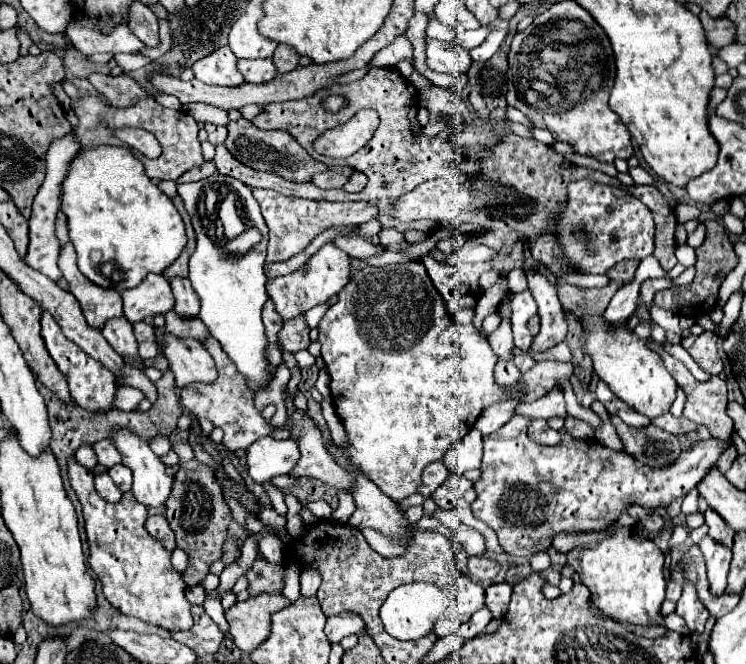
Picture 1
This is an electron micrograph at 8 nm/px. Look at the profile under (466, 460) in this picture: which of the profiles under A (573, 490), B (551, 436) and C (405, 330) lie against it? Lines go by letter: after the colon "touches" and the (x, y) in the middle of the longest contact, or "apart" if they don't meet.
A: touches (482, 451)
B: apart
C: touches (456, 442)

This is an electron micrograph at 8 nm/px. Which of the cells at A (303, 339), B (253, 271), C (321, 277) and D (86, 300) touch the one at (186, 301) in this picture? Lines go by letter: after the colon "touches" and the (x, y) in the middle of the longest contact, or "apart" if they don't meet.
A: apart
B: touches (196, 294)
C: apart
D: apart

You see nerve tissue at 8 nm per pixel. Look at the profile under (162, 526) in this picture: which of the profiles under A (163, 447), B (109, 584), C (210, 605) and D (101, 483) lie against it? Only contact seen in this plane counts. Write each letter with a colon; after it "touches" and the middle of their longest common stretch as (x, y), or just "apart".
A: apart
B: touches (154, 537)
C: apart
D: apart

